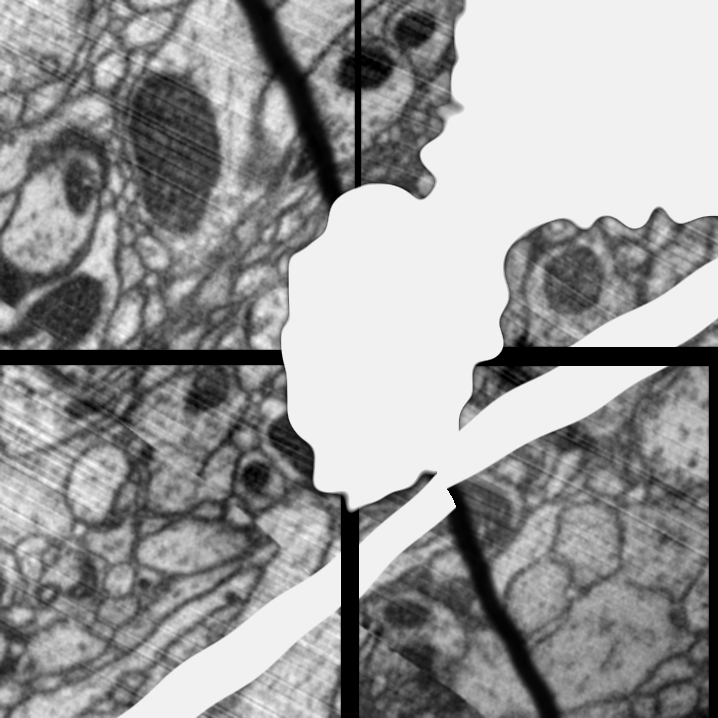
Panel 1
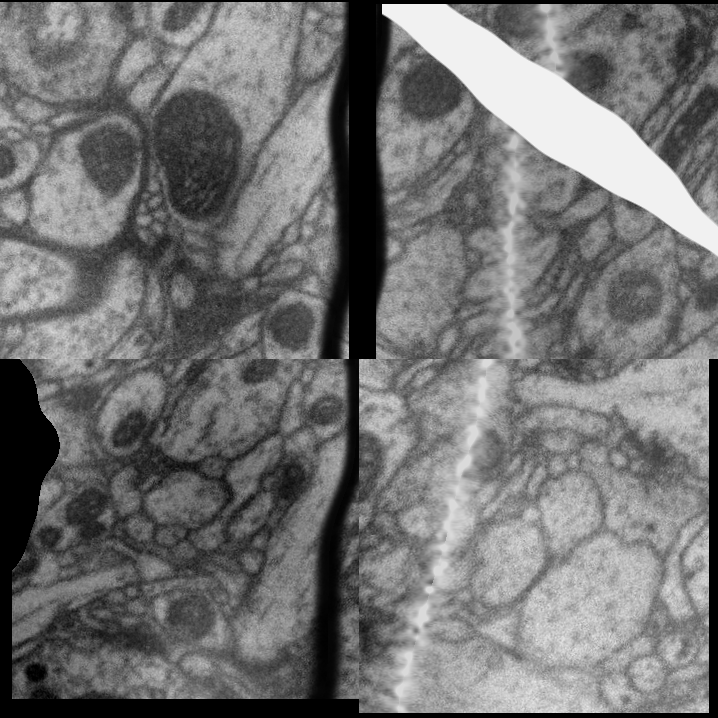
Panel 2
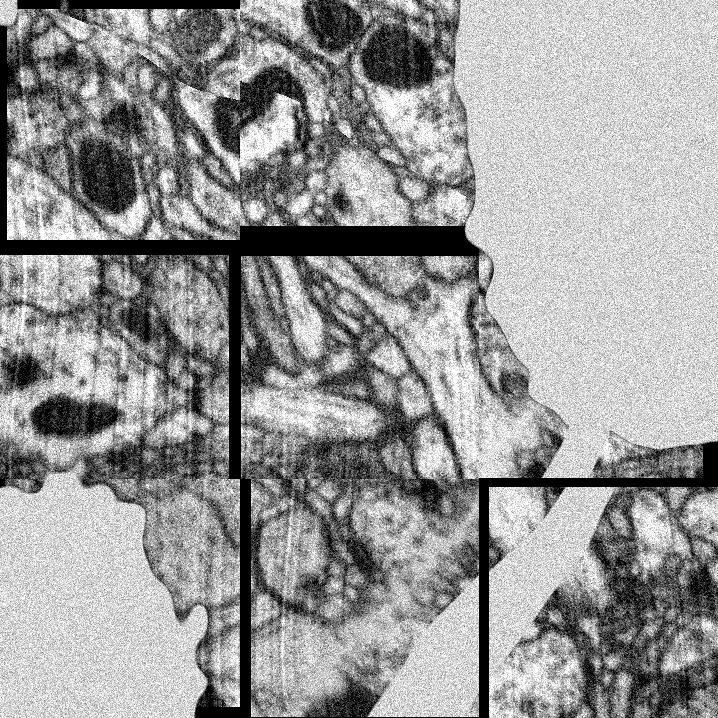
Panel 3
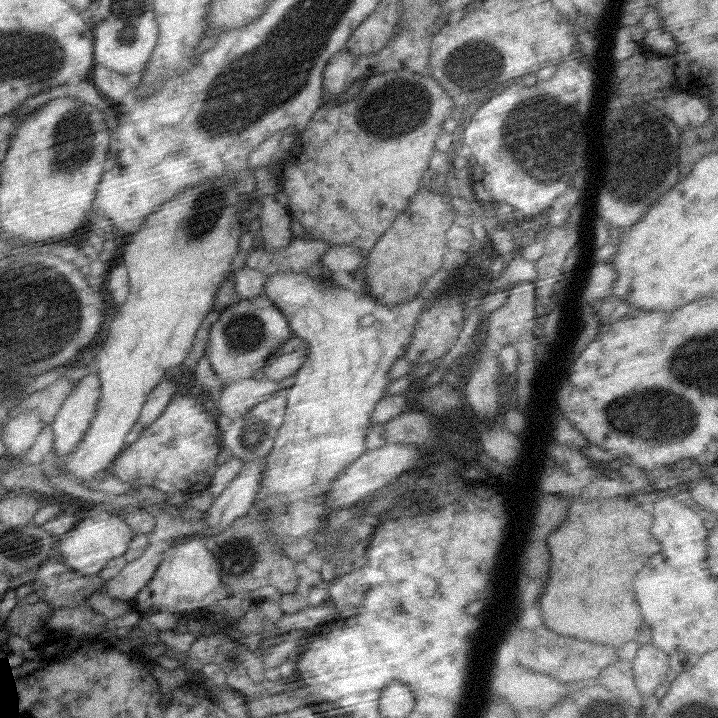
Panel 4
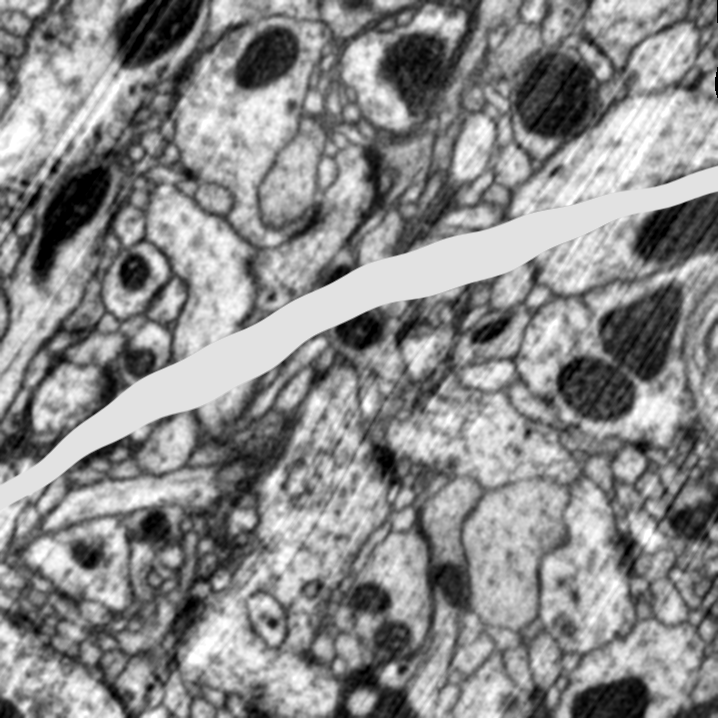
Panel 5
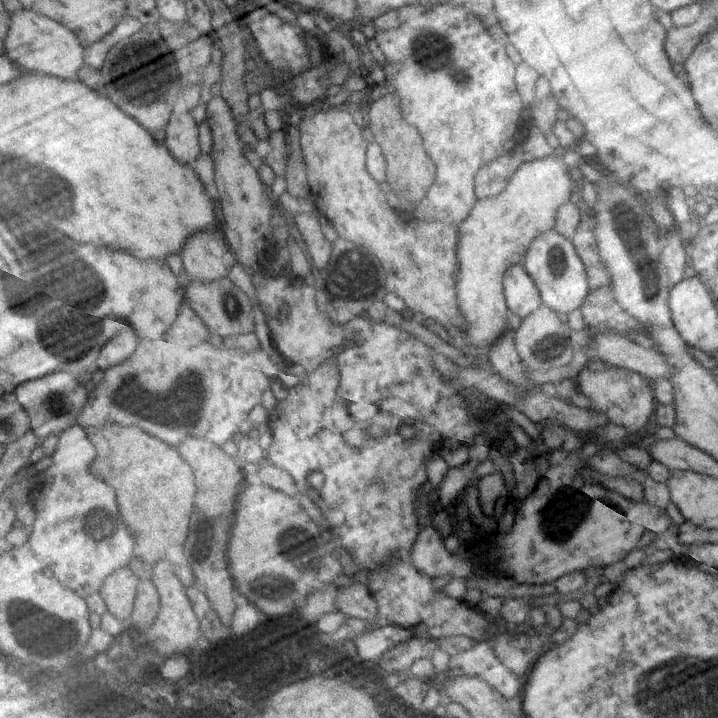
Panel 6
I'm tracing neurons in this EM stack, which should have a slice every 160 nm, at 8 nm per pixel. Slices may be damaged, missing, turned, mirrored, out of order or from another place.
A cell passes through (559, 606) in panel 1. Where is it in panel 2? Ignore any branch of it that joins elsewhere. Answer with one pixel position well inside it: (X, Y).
(512, 556)

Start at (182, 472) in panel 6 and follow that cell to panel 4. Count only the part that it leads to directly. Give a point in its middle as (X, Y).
(593, 602)

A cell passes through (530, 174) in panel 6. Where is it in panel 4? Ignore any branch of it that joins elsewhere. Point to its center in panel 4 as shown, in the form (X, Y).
(353, 339)

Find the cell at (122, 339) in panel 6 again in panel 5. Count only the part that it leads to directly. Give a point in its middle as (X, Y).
(533, 408)

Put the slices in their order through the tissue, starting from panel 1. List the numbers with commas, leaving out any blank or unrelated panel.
1, 2, 3, 4, 5, 6

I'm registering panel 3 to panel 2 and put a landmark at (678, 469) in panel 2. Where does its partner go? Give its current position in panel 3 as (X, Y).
(95, 468)

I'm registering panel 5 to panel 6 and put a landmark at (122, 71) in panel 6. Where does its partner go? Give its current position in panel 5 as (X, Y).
(565, 89)

